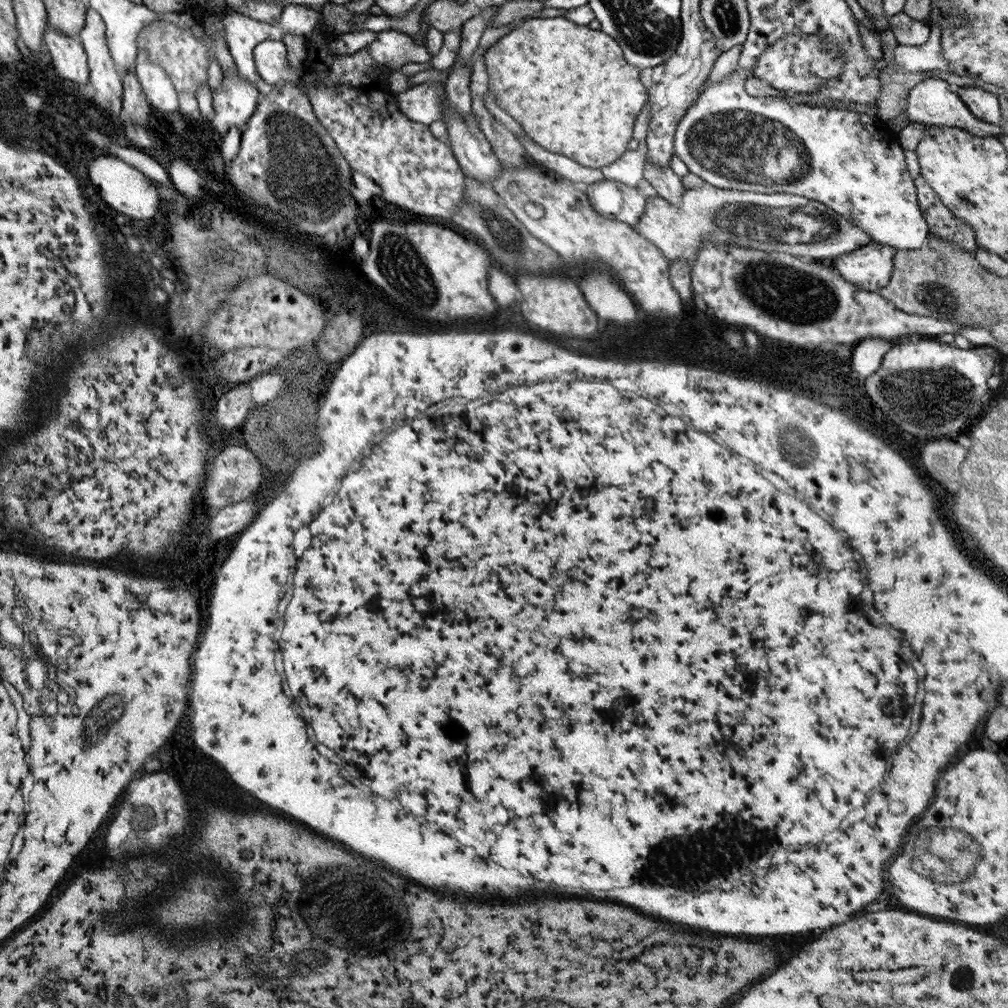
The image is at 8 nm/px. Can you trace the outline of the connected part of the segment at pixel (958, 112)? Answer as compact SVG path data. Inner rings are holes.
M935 77L922 79L911 88L910 96L907 98L906 113L911 121L920 122L920 124L928 126L956 127L980 137L1002 135L1001 126L988 124L976 118L964 102L960 100L957 93L950 90L948 83Z

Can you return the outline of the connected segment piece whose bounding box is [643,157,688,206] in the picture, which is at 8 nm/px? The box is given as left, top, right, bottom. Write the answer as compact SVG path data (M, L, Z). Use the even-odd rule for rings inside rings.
M650 157L645 160L643 178L652 184L656 192L671 203L681 203L687 194L687 189L681 183L681 177L676 175L670 167L654 164Z

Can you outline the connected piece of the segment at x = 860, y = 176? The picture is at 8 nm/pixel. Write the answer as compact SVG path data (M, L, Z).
M740 64L737 69L724 81L718 81L708 85L701 93L688 112L680 120L678 128L674 131L674 153L686 164L690 173L699 176L703 182L711 184L716 188L737 191L761 192L764 194L788 193L801 196L812 201L826 204L826 207L841 213L851 220L858 228L863 228L871 236L871 240L880 244L887 244L898 249L916 250L928 244L928 228L923 209L920 208L916 189L913 185L913 177L907 170L904 150L899 143L899 135L894 133L894 127L887 121L876 116L868 116L862 113L850 112L850 110L838 110L828 108L816 108L812 105L798 104L776 96L750 96L745 89L745 80L748 77Z

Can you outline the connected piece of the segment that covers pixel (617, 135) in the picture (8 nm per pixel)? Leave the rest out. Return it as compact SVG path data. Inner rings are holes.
M526 17L523 21L514 21L515 25L512 30L502 36L499 41L496 41L486 51L484 64L486 65L486 72L488 73L488 92L495 94L495 101L500 108L506 110L510 116L514 116L518 125L531 140L536 144L542 146L550 152L556 154L563 154L572 158L588 168L602 168L611 162L614 162L624 152L628 152L626 144L633 137L633 128L636 117L641 114L644 105L647 103L648 93L646 87L640 82L641 69L629 65L623 57L620 45L609 34L601 30L594 30L588 25L580 25L573 23L564 17L542 18L542 17Z

